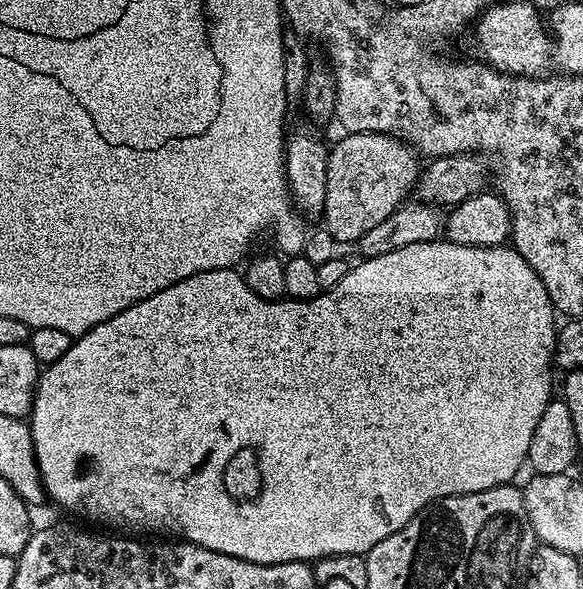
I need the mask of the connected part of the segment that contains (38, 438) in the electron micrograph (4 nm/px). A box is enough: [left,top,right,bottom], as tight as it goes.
[27,238,558,564]

